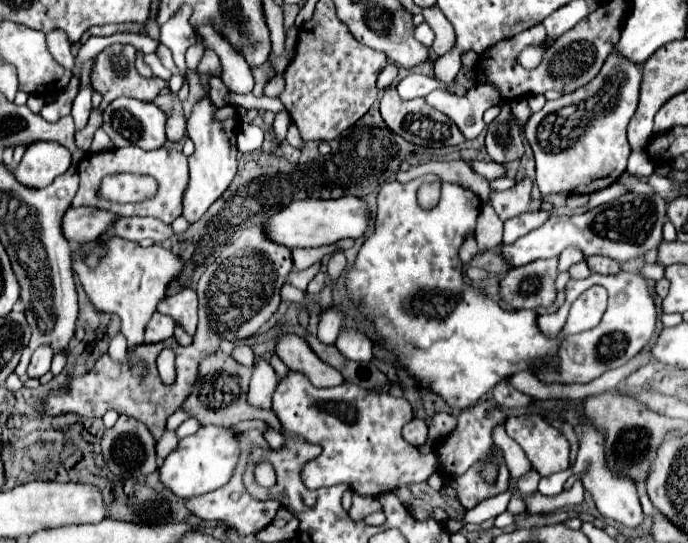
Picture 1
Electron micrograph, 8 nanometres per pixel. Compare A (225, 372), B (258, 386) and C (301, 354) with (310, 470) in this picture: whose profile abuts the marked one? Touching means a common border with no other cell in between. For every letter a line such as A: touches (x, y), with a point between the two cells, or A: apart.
A: touches (278, 419)
B: touches (273, 393)
C: touches (313, 383)

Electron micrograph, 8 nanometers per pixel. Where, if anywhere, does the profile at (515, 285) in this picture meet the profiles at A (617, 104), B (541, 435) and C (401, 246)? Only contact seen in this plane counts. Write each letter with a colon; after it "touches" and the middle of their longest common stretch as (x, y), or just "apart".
A: apart
B: apart
C: touches (516, 309)

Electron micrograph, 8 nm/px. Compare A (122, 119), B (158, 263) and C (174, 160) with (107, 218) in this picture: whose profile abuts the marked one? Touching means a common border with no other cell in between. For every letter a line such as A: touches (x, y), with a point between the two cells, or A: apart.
A: apart
B: touches (86, 241)
C: touches (97, 208)

